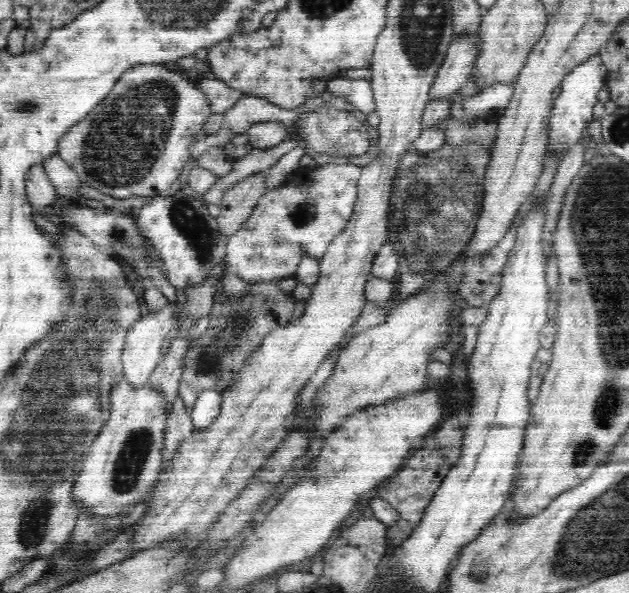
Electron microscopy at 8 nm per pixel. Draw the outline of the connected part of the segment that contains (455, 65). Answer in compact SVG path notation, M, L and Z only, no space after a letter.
M478 31L472 34L472 37L461 36L450 44L444 64L434 77L434 83L430 85L429 100L448 98L469 83L469 73L474 67L473 59L477 54L477 45L475 45L477 35Z

